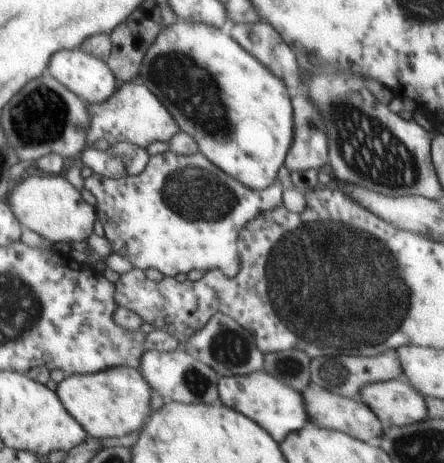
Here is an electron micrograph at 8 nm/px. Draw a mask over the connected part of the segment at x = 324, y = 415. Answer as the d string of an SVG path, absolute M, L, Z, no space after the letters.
M310 384L301 394L306 416L315 427L341 432L349 435L350 438L369 443L370 446L378 446L378 439L383 432L384 426L378 422L374 412L365 404L362 404L361 400L349 399Z

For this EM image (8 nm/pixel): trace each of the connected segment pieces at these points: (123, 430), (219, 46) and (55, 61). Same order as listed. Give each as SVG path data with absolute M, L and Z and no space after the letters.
M121 366L64 377L55 386L54 394L63 409L81 426L88 437L104 439L123 437L137 431L143 422L143 416L149 412L151 390L141 372Z
M183 19L178 20L171 26L167 26L167 28L163 28L143 55L138 73L138 82L147 87L147 90L150 90L151 94L154 94L155 98L158 98L159 102L162 102L167 107L170 115L178 122L180 132L191 135L198 144L198 152L209 159L210 162L215 162L215 166L219 166L219 170L223 170L224 174L227 174L227 176L251 191L261 191L275 183L277 171L286 159L286 153L290 149L294 135L293 122L291 122L293 120L293 107L291 107L291 100L287 95L286 83L283 82L283 78L277 78L271 70L267 70L265 64L245 52L230 36L223 34L220 28L202 23L188 22Z
M77 48L55 53L47 71L71 94L89 105L110 98L119 87L103 59L85 54Z

